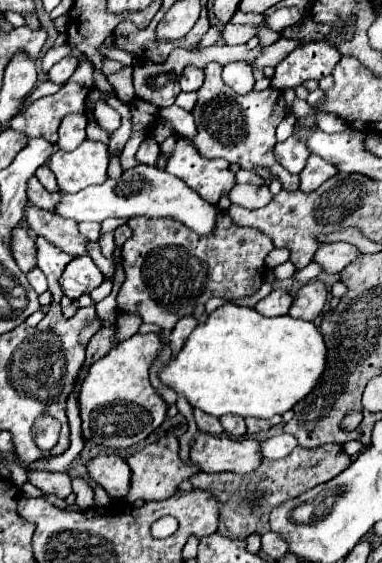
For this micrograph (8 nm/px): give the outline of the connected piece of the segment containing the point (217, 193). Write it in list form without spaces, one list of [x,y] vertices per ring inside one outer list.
[[[174,135],[174,137],[168,137],[160,149],[164,153],[170,155],[170,163],[168,163],[168,171],[176,177],[180,177],[188,187],[196,189],[196,193],[200,193],[200,197],[204,197],[206,201],[210,201],[212,205],[216,205],[220,201],[220,197],[228,195],[230,189],[236,185],[234,181],[234,173],[228,169],[228,161],[224,159],[202,159],[198,155],[198,151],[194,149],[194,145],[180,137],[180,135]]]

